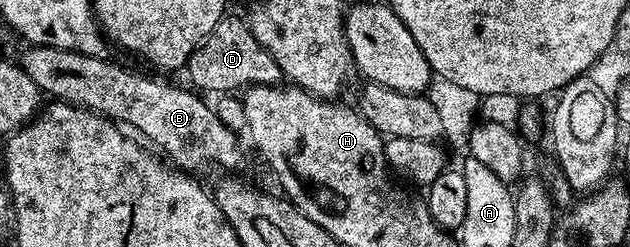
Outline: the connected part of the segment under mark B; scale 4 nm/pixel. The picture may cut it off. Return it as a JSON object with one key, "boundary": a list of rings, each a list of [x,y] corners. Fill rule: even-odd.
{"boundary":[[[34,45],[26,49],[21,66],[44,96],[51,95],[47,97],[72,103],[74,107],[87,107],[128,128],[136,127],[138,134],[144,140],[147,138],[148,144],[156,143],[180,172],[199,173],[195,171],[202,167],[224,167],[227,170],[224,172],[231,173],[242,161],[238,137],[219,120],[218,113],[205,100],[198,99],[203,97],[194,90],[138,75],[119,63],[106,63],[108,60],[98,55]]]}

